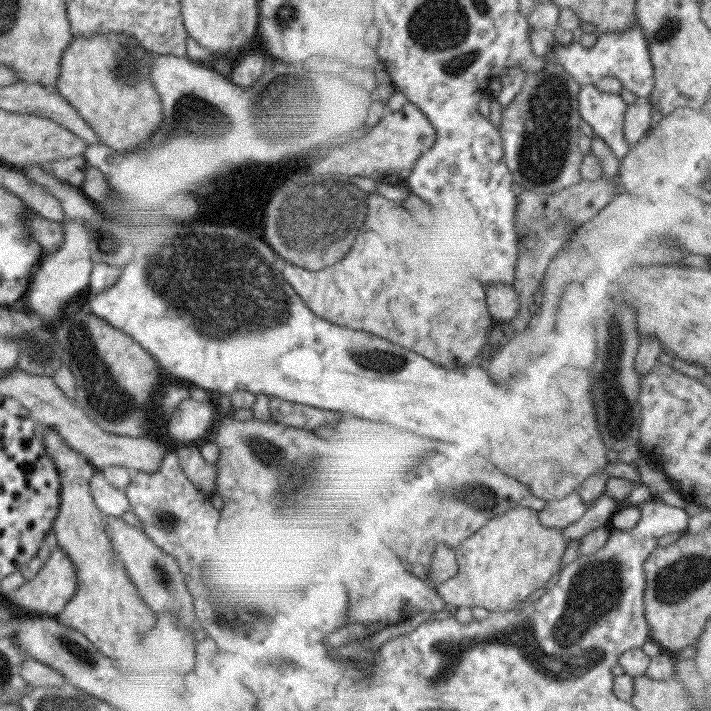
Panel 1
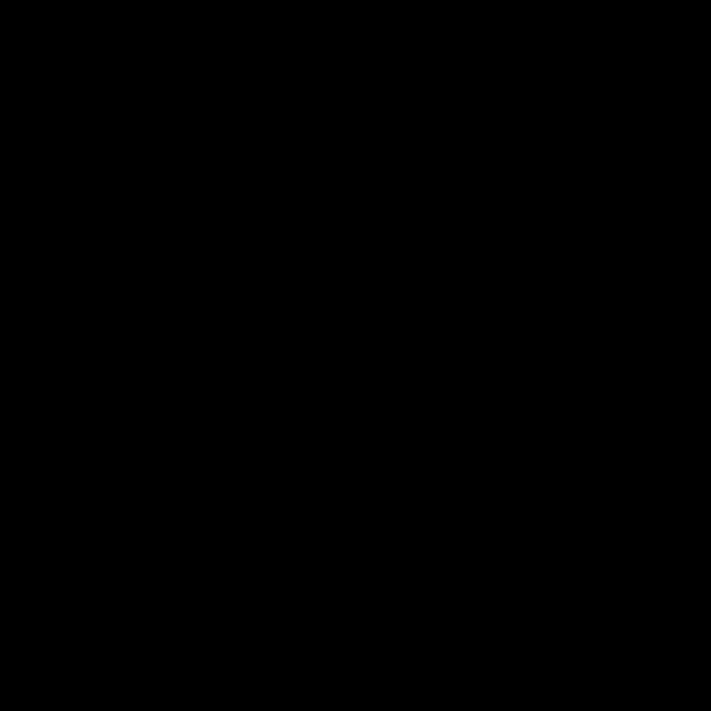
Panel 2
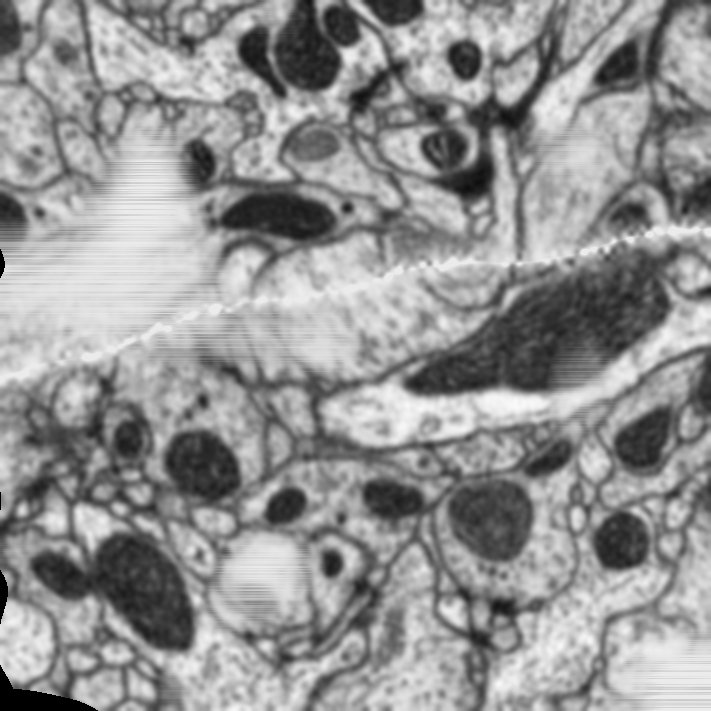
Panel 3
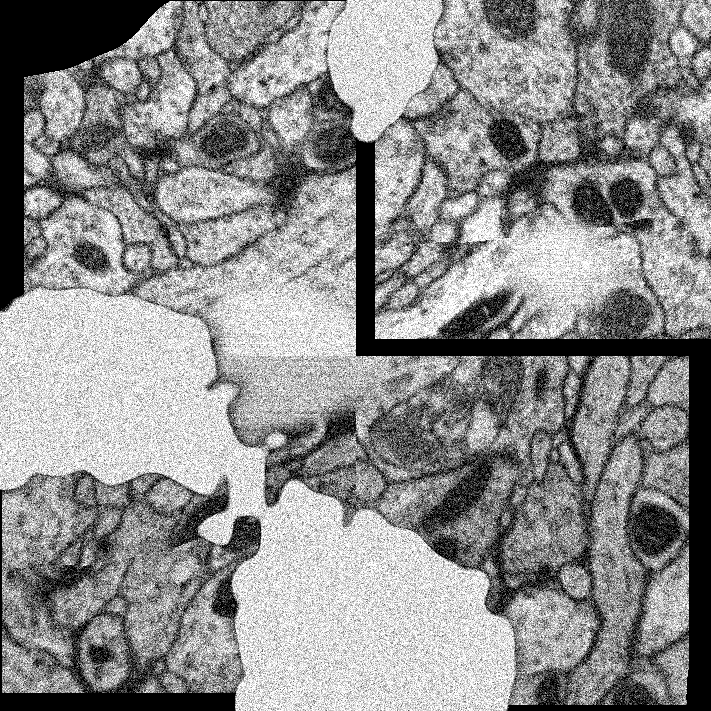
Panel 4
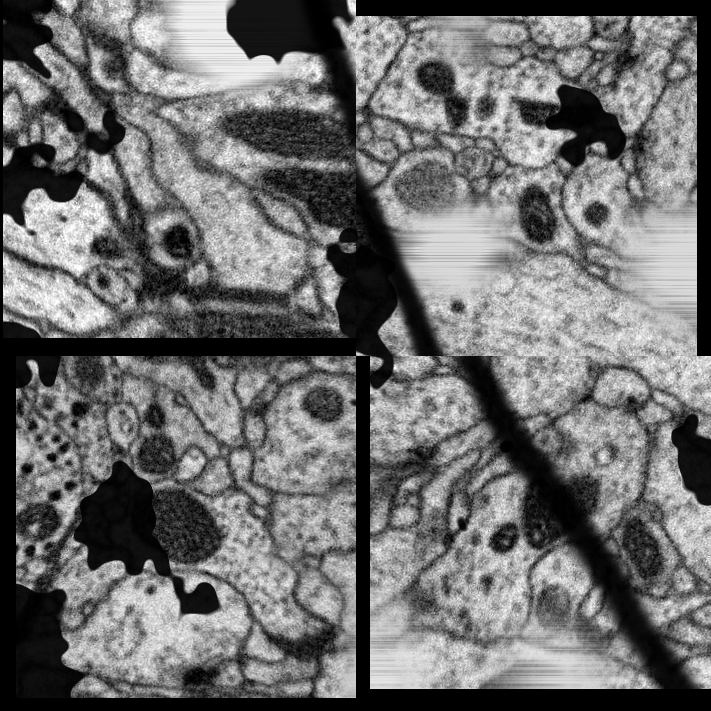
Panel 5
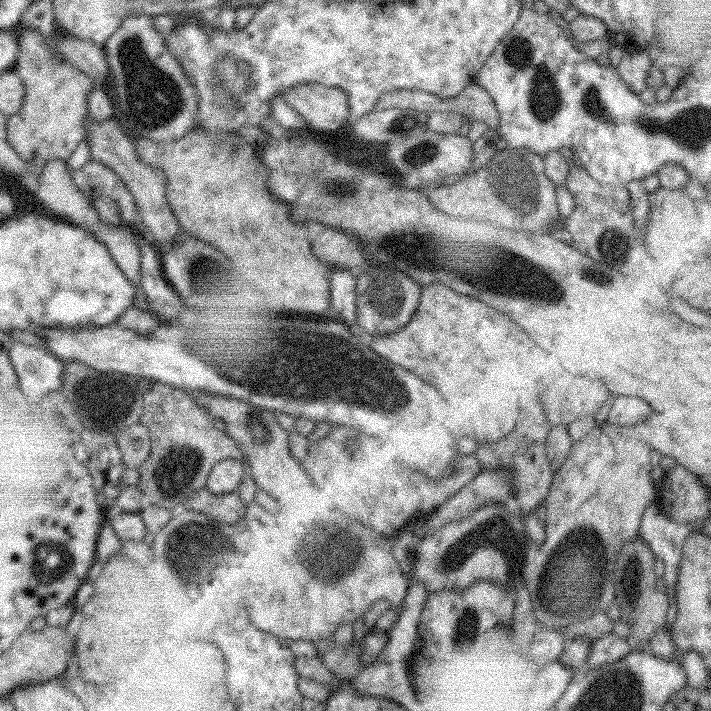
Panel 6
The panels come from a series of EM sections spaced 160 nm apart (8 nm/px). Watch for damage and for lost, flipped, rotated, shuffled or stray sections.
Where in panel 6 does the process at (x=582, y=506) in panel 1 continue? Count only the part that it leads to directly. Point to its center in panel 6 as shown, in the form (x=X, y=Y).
(x=547, y=646)

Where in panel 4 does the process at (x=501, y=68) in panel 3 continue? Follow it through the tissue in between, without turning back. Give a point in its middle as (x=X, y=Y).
(x=361, y=480)

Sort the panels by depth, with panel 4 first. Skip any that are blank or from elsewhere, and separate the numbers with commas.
4, 5, 6, 3, 1

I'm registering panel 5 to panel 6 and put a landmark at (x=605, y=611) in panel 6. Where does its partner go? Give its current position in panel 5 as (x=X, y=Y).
(x=605, y=528)

